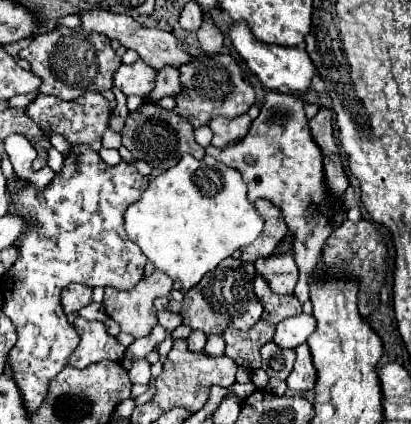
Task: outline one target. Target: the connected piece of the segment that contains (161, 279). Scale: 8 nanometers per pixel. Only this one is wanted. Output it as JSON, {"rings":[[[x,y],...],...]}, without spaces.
{"rings":[[[155,270],[151,276],[143,276],[143,280],[133,288],[133,290],[115,290],[115,288],[105,288],[105,300],[103,300],[103,306],[105,306],[105,312],[115,320],[119,322],[121,326],[121,332],[127,332],[131,334],[133,338],[143,338],[147,334],[151,334],[151,330],[157,326],[157,310],[153,306],[153,300],[161,294],[161,296],[169,296],[173,290],[173,280]]]}

